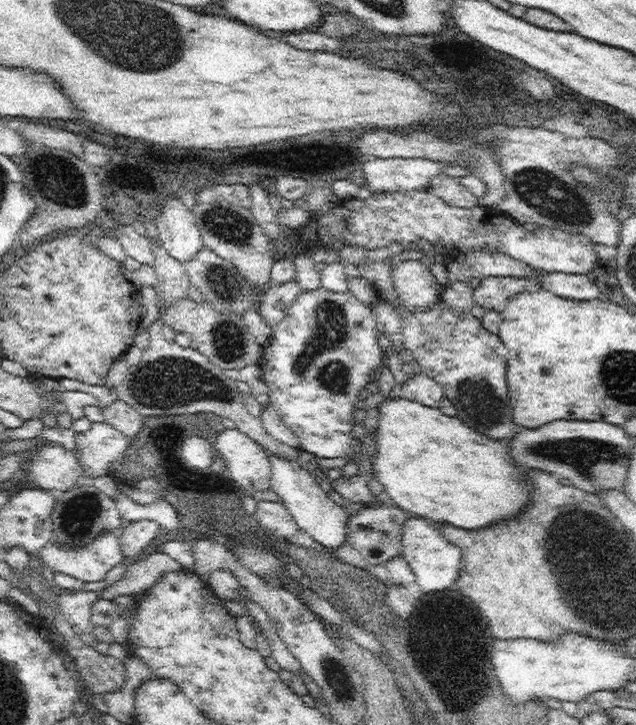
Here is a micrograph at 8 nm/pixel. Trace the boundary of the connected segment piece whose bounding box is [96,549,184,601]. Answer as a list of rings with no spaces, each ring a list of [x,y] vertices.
[[[157,549],[130,564],[122,580],[96,593],[102,599],[127,601],[130,597],[150,588],[152,584],[156,584],[168,572],[182,572],[182,570],[184,567],[180,563],[161,549]]]

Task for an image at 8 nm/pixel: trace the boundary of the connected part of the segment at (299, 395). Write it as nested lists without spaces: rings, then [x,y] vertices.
[[[322,286],[314,291],[308,290],[306,293],[300,293],[298,298],[288,306],[285,313],[284,320],[272,327],[272,340],[270,345],[262,348],[263,354],[260,356],[260,366],[262,367],[264,376],[264,382],[267,388],[268,396],[270,397],[271,406],[278,411],[278,414],[284,419],[286,425],[288,425],[294,434],[298,437],[300,443],[299,449],[301,451],[312,452],[318,456],[318,458],[344,458],[346,462],[358,458],[359,468],[362,468],[363,472],[374,473],[374,454],[372,450],[369,450],[366,455],[360,455],[362,450],[362,441],[358,442],[352,434],[352,428],[354,428],[354,411],[362,404],[360,401],[360,392],[366,388],[369,384],[374,384],[374,378],[377,374],[377,370],[384,366],[386,361],[385,352],[380,348],[378,343],[379,330],[377,328],[376,320],[374,320],[374,314],[371,312],[368,306],[364,305],[364,302],[358,301],[350,292],[346,293],[332,293]]]

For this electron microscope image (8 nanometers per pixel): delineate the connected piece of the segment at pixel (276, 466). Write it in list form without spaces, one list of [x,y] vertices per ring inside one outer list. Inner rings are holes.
[[[269,452],[268,458],[270,458],[271,489],[282,499],[282,505],[288,509],[299,530],[308,532],[316,542],[330,550],[338,550],[340,546],[344,546],[351,513],[331,501],[328,493],[318,485],[308,471],[298,465],[296,460],[286,460]]]

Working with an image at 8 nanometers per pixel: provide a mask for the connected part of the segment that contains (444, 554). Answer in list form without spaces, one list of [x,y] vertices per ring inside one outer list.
[[[411,516],[402,526],[402,550],[400,556],[405,558],[420,585],[423,594],[442,592],[453,588],[462,570],[462,553],[459,546],[448,542],[441,531],[441,524],[432,524],[421,516]]]

